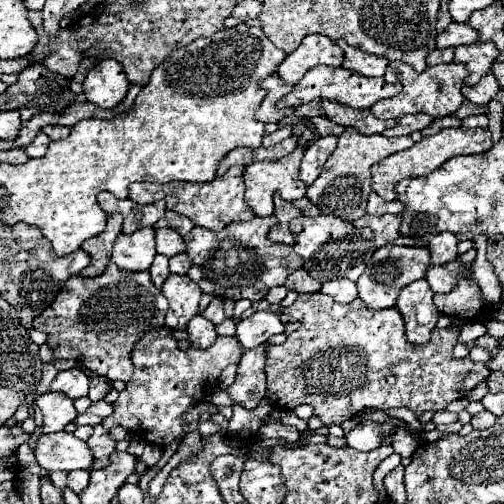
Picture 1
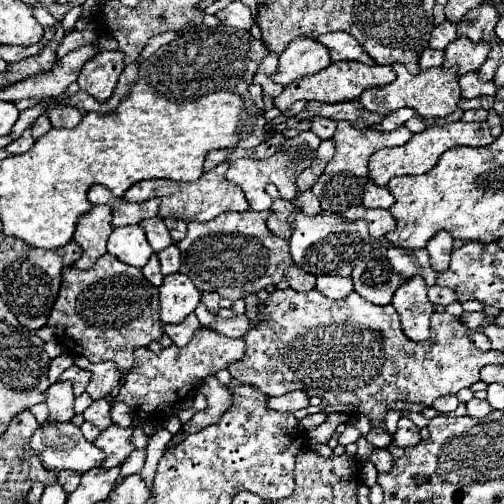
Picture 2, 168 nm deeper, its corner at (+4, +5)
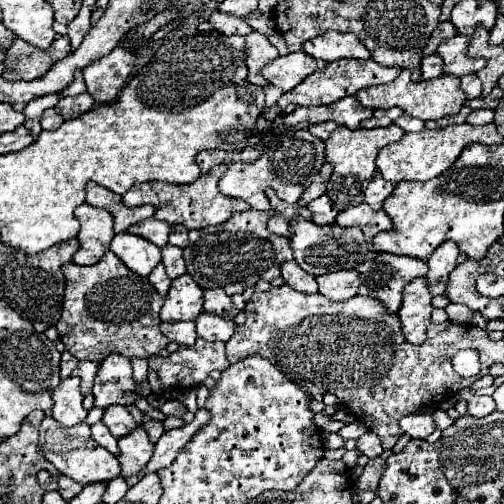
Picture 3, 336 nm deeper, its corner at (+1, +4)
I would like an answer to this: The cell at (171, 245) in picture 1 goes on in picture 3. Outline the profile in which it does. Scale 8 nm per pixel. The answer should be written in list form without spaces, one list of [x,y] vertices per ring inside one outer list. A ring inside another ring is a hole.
[[[154,217],[150,219],[144,219],[136,225],[132,225],[128,229],[128,233],[134,233],[134,235],[140,235],[144,239],[148,239],[150,243],[156,243],[158,247],[164,247],[168,243],[168,233],[170,233],[170,225],[168,223],[162,223]]]

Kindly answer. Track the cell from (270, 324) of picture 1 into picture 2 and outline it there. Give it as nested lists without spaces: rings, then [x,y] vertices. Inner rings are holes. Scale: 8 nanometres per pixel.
[[[245,314],[233,316],[233,318],[217,318],[217,322],[211,326],[211,330],[225,334],[229,338],[243,338],[251,328],[253,328],[253,322]]]

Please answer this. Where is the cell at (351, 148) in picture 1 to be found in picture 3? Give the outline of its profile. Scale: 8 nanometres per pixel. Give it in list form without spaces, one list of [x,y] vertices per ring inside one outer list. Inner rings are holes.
[[[396,125],[378,127],[378,129],[348,129],[338,127],[332,131],[332,135],[326,139],[326,161],[334,163],[334,173],[328,181],[326,195],[332,199],[334,205],[338,205],[340,211],[360,205],[364,201],[364,189],[368,187],[374,171],[376,171],[376,155],[382,147],[402,139],[404,131]]]

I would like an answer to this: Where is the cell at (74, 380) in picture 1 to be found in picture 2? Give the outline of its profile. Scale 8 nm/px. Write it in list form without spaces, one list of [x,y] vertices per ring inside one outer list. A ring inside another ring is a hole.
[[[77,366],[67,368],[67,370],[59,376],[59,380],[71,380],[71,382],[73,382],[75,396],[81,396],[81,394],[85,392],[85,388],[87,388],[87,384],[89,384],[89,378],[91,378],[91,372],[81,370],[81,368],[77,368]]]

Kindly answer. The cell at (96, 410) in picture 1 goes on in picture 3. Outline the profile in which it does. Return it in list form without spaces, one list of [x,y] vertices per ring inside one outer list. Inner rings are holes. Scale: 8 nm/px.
[[[110,405],[104,413],[102,423],[110,429],[110,433],[116,439],[132,433],[138,427],[138,421],[128,413],[128,409],[124,405]]]

